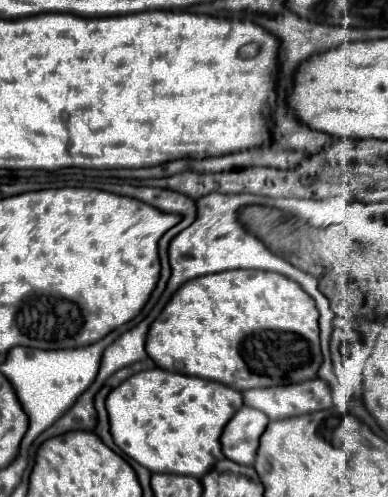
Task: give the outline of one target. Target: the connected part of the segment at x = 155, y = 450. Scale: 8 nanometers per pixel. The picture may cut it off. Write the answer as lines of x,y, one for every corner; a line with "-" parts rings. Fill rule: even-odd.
160,368
144,370
106,398
110,432
116,446
150,472
172,472
202,478
216,460
222,460
220,432
224,424
242,408
242,394
220,382
182,376

